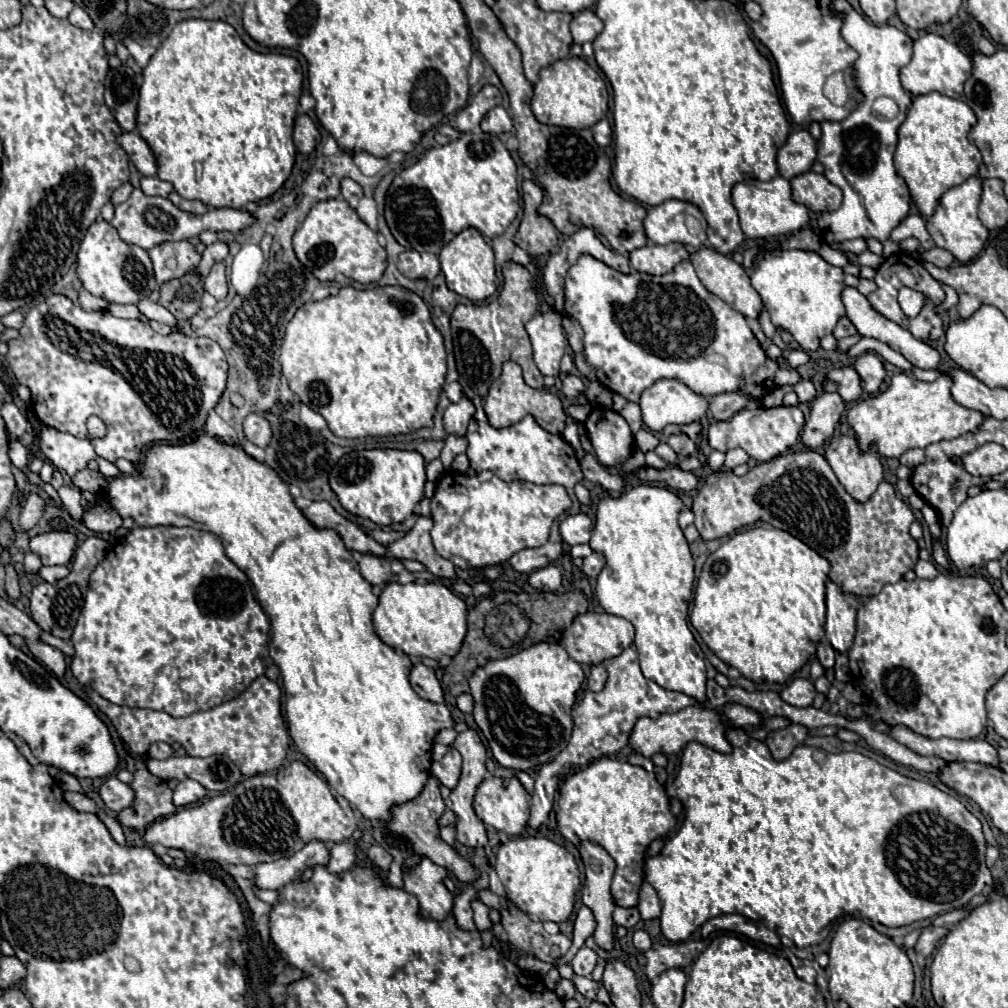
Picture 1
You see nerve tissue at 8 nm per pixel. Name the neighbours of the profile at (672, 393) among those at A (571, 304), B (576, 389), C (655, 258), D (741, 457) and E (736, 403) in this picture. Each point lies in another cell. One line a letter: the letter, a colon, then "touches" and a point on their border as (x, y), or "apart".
A: touches (675, 379)
B: apart
C: apart
D: apart
E: touches (708, 406)

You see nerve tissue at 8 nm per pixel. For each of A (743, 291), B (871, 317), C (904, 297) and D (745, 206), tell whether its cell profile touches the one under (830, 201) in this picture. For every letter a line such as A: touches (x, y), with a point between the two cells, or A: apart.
A: apart
B: apart
C: apart
D: touches (796, 201)

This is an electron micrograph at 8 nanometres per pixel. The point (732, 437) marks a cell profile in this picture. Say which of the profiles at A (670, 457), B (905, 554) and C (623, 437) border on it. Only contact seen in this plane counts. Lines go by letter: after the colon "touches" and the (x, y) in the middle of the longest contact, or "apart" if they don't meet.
A: apart
B: touches (771, 459)
C: apart

